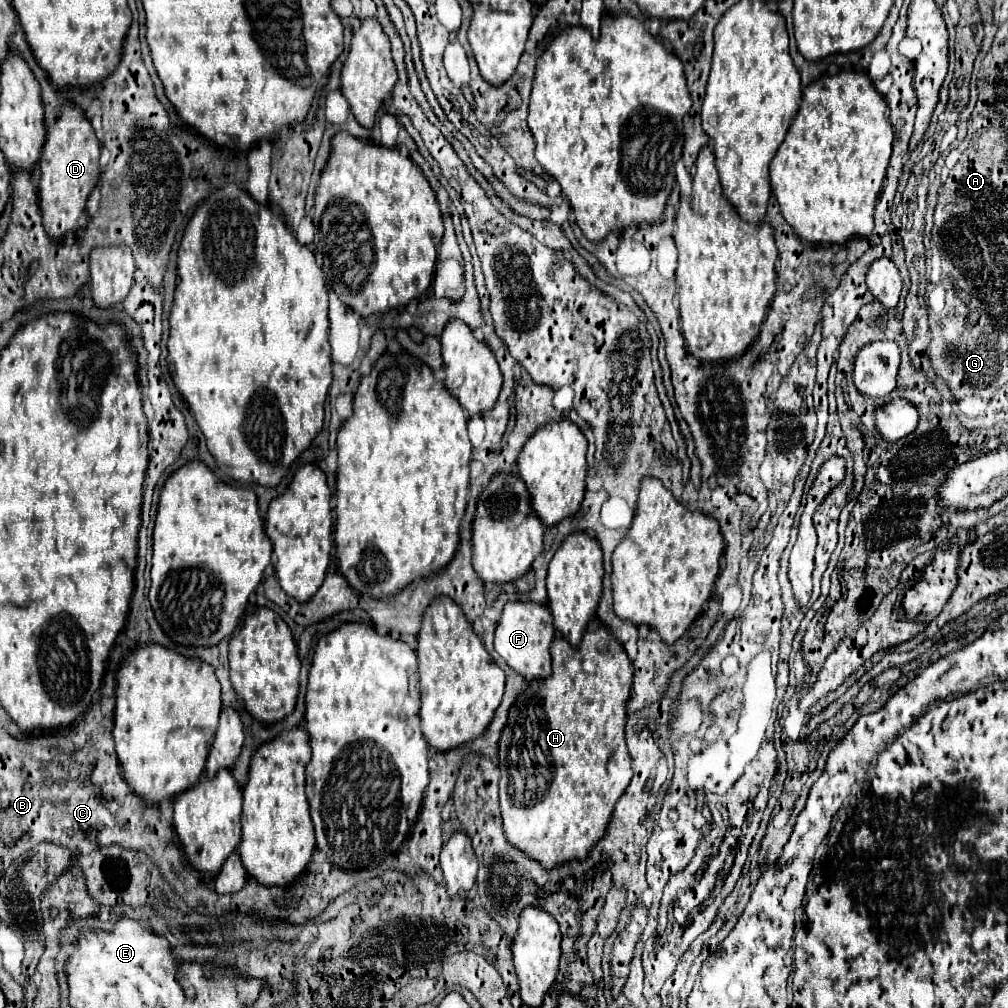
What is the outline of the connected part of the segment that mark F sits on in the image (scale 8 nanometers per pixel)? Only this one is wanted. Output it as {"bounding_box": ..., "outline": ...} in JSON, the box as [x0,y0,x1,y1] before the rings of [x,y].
{"bounding_box":[494,601,556,681],"outline":[[[508,601],[496,627],[494,647],[504,657],[504,661],[526,681],[546,679],[552,673],[550,643],[554,641],[554,633],[556,629],[552,625],[552,613],[548,613],[548,607],[532,601]]]}

